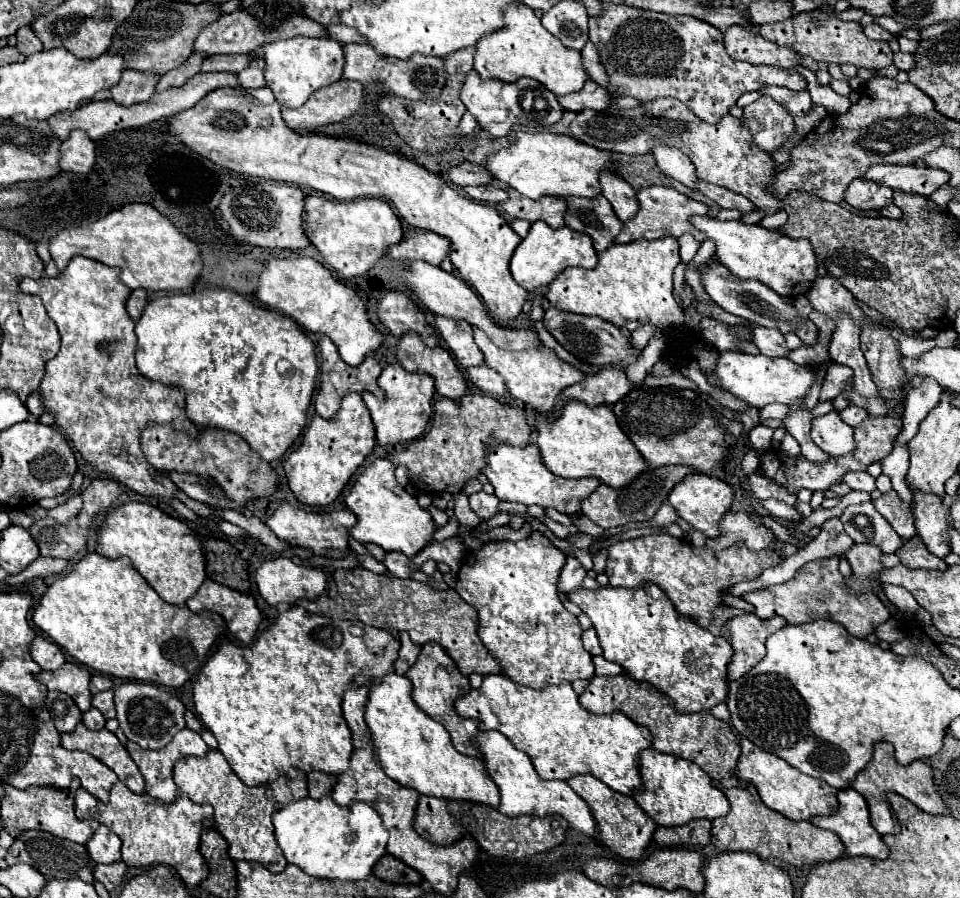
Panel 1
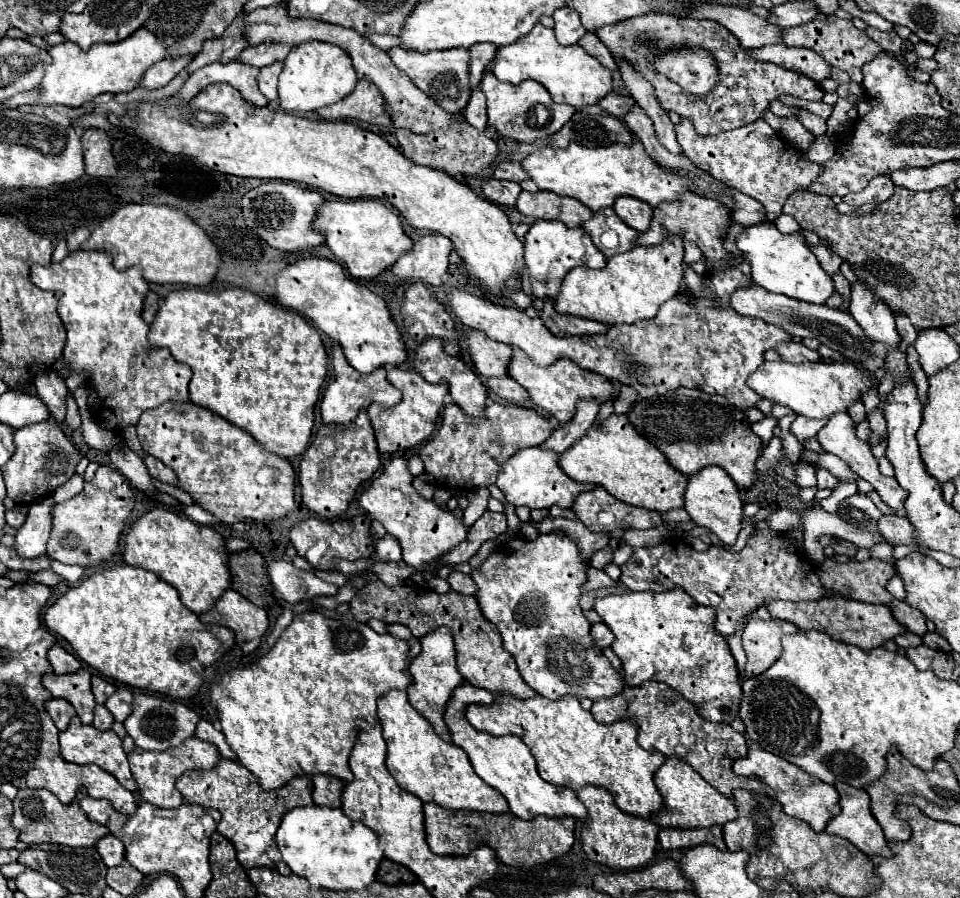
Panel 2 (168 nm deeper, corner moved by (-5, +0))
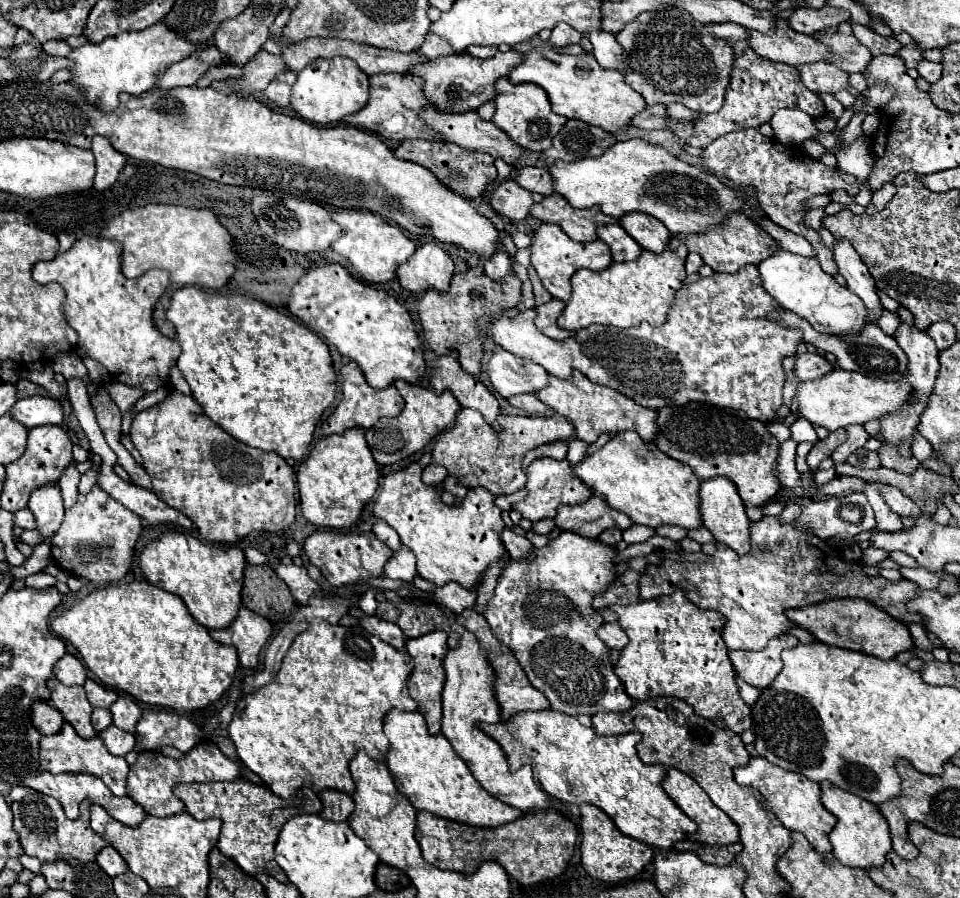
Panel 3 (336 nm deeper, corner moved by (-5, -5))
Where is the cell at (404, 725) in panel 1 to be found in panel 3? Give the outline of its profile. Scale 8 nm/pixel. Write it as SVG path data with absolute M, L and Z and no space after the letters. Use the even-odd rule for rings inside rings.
M391 709L385 717L385 735L389 739L387 767L393 775L395 787L417 811L429 811L473 827L499 827L523 815L519 809L489 795L473 777L467 763L455 753L451 743L443 735L429 735L425 719L417 711Z

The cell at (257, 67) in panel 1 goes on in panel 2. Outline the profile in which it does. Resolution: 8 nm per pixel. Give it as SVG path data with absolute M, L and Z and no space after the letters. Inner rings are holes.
M275 62L275 64L269 64L269 66L261 68L259 90L261 90L261 94L269 102L275 102L277 100L277 80L279 80L281 70L283 70L283 62Z

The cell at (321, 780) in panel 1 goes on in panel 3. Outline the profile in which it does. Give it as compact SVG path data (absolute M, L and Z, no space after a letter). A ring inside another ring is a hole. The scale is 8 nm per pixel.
M323 789L319 793L319 799L323 803L321 817L329 821L347 821L347 817L353 813L353 799L351 795L335 789Z

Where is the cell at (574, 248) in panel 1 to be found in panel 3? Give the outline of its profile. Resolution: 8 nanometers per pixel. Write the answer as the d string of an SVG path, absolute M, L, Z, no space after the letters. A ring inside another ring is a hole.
M541 223L533 235L531 243L531 265L535 267L543 287L559 301L569 301L571 297L571 275L583 267L591 271L603 271L611 265L611 253L607 251L607 245L603 245L599 239L589 243L577 243L569 235L561 231L559 225L553 223Z

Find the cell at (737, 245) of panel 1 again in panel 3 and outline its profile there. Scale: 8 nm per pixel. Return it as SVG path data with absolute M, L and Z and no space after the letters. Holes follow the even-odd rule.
M775 247L773 253L757 265L757 269L763 281L763 289L767 289L769 295L779 299L779 305L807 319L817 331L835 333L835 335L859 333L863 325L867 323L863 301L855 293L851 293L847 287L841 287L831 275L827 275L819 267L817 259L807 259L807 257L783 251L781 247Z

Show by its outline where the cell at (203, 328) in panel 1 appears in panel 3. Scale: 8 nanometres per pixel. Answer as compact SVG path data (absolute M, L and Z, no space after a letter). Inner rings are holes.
M183 287L183 289L177 289L171 297L171 305L167 309L167 321L173 323L175 327L175 341L181 345L183 353L181 357L177 359L177 367L179 371L183 373L185 381L189 383L191 387L191 395L193 399L203 407L203 411L221 427L225 429L231 437L247 443L249 447L257 447L257 449L263 449L263 451L275 451L279 453L283 459L295 459L299 461L301 457L307 455L309 451L309 445L311 445L311 439L313 439L313 431L315 431L315 425L319 421L319 417L323 415L323 411L333 403L335 399L335 371L333 371L333 361L331 361L331 355L329 355L329 347L325 345L325 341L313 333L309 327L301 325L299 321L295 321L293 317L285 315L285 313L279 313L277 309L269 307L267 303L263 301L257 301L253 297L245 297L245 295L219 295L219 293L209 293L209 291L203 291L199 287Z

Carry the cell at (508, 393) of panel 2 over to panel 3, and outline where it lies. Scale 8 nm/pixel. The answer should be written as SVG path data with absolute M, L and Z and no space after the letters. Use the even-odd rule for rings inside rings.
M535 393L513 395L513 397L509 397L507 401L509 401L513 407L523 409L525 413L533 413L533 415L549 415L549 413L551 413L551 409L549 409L545 403L541 403Z

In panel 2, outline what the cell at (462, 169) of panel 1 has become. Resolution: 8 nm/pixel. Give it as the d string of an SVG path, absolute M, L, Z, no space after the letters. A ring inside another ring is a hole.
M501 162L501 164L495 168L493 178L497 178L497 180L523 182L523 180L527 180L527 172L521 168L519 162Z

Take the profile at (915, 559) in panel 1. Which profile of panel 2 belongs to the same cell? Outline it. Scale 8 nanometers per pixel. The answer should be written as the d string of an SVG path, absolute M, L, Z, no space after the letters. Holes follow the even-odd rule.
M897 514L881 516L879 518L879 532L893 546L897 546L897 544L909 544L909 546L917 548L917 542L913 540L913 526L911 526L911 522L905 516L897 516Z

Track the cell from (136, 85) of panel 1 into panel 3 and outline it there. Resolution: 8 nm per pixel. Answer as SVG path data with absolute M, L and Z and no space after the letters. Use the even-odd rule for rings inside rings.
M209 45L203 49L193 51L189 57L181 59L179 63L173 63L157 81L159 89L175 89L175 87L191 87L197 83L197 79L211 67L219 65L223 55L217 47Z

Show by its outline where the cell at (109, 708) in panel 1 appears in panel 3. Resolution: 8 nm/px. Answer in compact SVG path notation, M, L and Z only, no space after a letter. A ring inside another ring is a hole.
M121 695L111 707L109 711L113 713L113 725L117 725L123 731L133 733L135 731L135 723L139 721L141 715L141 707L129 697L129 695Z

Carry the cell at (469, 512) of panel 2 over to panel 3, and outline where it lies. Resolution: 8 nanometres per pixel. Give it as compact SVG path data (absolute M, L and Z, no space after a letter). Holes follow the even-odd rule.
M523 489L517 491L517 493L513 493L513 495L497 495L497 497L495 497L495 505L497 505L499 509L503 509L503 511L511 511L511 505L513 505L515 501L523 499L523 495L525 495Z

